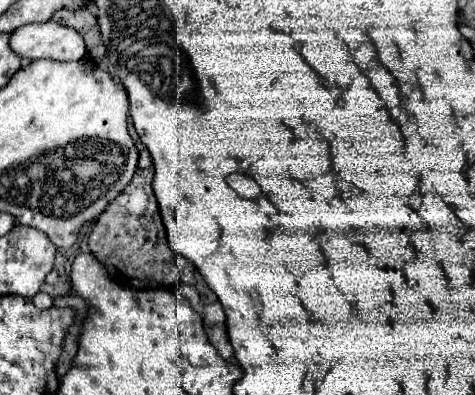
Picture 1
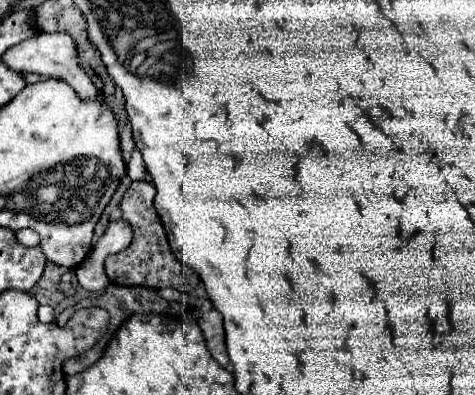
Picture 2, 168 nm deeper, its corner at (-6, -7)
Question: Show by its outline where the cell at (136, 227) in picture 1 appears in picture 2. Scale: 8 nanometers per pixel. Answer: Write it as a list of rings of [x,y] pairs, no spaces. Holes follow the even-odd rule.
[[[132,181],[122,199],[122,219],[132,225],[134,239],[132,243],[106,259],[106,275],[116,285],[142,285],[150,289],[174,287],[178,291],[192,291],[198,285],[198,275],[182,263],[170,249],[162,221],[154,209],[156,189],[148,181]]]

